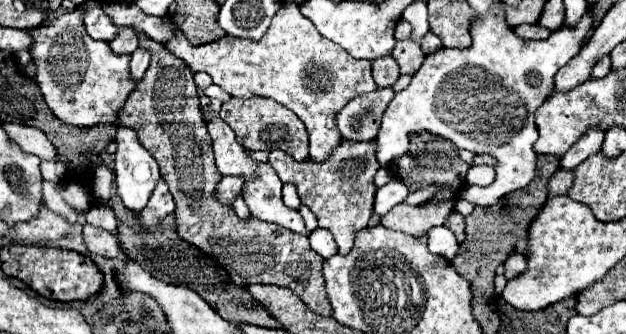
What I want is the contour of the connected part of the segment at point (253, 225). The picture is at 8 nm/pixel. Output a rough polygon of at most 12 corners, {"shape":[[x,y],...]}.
{"shape":[[152,59],[120,111],[158,161],[178,235],[236,285],[332,315],[308,237],[216,201],[192,71]]}

